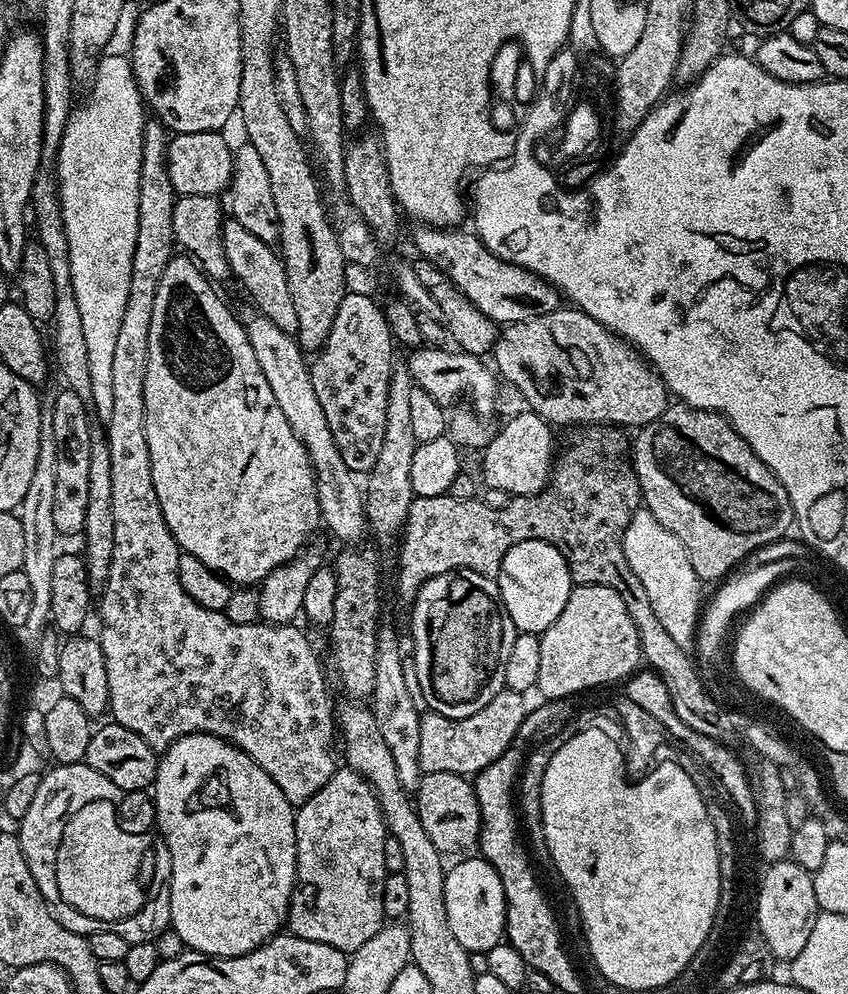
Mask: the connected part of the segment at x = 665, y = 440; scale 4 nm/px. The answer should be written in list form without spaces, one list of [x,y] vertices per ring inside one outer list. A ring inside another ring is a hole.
[[[676,402],[654,422],[643,425],[635,436],[630,444],[630,459],[640,483],[643,507],[654,514],[654,518],[658,518],[658,522],[678,538],[678,542],[682,542],[690,558],[690,566],[694,566],[694,574],[702,582],[723,581],[733,569],[745,563],[743,560],[755,548],[764,548],[782,539],[788,527],[793,527],[790,498],[782,482],[778,482],[770,466],[754,454],[742,434],[738,434],[738,430],[734,430],[730,421],[720,413]]]

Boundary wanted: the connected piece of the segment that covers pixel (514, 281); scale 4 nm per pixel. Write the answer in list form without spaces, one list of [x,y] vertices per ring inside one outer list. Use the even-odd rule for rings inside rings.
[[[431,226],[417,227],[412,240],[416,243],[419,255],[423,259],[442,270],[498,326],[507,326],[514,322],[526,322],[530,318],[538,318],[542,314],[550,314],[555,308],[561,307],[562,296],[556,285],[548,284],[530,270],[517,264],[506,262],[492,253],[475,231],[460,232],[455,228],[433,228]]]

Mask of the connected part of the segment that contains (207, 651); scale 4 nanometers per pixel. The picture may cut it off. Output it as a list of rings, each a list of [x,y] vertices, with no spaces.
[[[148,118],[144,121],[144,133],[142,134],[142,170],[140,171],[140,185],[138,186],[138,242],[134,250],[134,266],[130,274],[130,294],[126,298],[126,314],[122,314],[122,326],[118,330],[118,339],[114,349],[113,359],[113,405],[114,411],[106,422],[106,435],[110,446],[110,479],[112,505],[114,506],[114,558],[110,558],[110,578],[106,578],[104,591],[98,596],[98,612],[100,608],[100,633],[98,639],[102,646],[102,658],[106,658],[106,682],[110,686],[108,695],[108,712],[115,723],[126,726],[126,730],[134,730],[138,738],[143,738],[149,746],[158,754],[171,746],[175,740],[183,736],[189,736],[195,732],[205,732],[211,736],[221,736],[229,744],[236,745],[247,756],[254,758],[274,782],[278,782],[278,790],[286,794],[286,798],[293,806],[305,804],[326,782],[330,782],[333,772],[336,771],[337,761],[332,761],[332,736],[334,740],[334,704],[328,701],[328,688],[324,685],[324,672],[320,669],[320,660],[312,649],[310,641],[304,637],[304,632],[291,624],[266,624],[257,622],[254,624],[239,624],[230,622],[230,618],[223,612],[206,610],[206,606],[198,606],[186,590],[182,590],[182,582],[178,582],[178,558],[180,547],[170,534],[170,526],[166,526],[166,518],[162,518],[162,506],[158,506],[158,494],[154,494],[154,478],[150,470],[150,446],[146,446],[146,402],[144,401],[144,387],[146,386],[146,362],[150,362],[150,318],[154,314],[154,294],[158,294],[158,282],[162,278],[162,270],[172,261],[174,255],[174,218],[172,211],[177,202],[176,192],[170,186],[170,174],[166,154],[170,133],[159,120]]]

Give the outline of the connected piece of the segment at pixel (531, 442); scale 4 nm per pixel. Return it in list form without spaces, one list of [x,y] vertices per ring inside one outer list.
[[[523,410],[514,415],[500,430],[493,435],[489,444],[483,449],[481,481],[486,488],[498,489],[509,496],[532,496],[548,484],[551,477],[556,445],[552,440],[551,425],[531,410]]]

